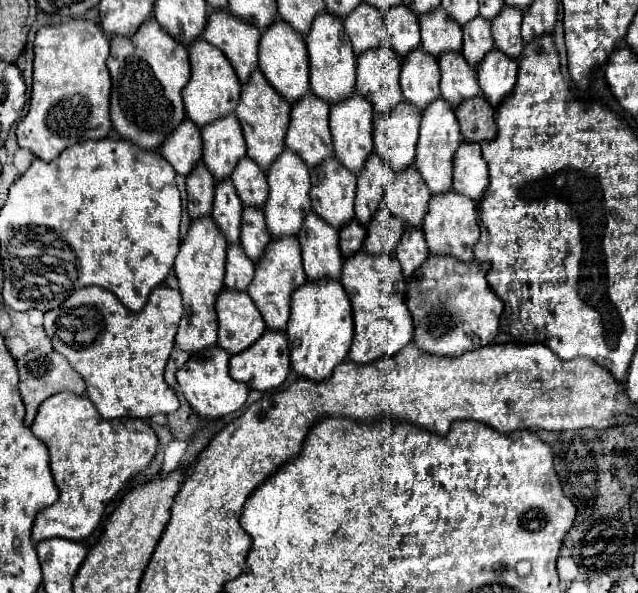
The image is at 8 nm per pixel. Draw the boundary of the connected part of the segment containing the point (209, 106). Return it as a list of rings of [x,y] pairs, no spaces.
[[[199,37],[189,45],[189,61],[191,61],[191,79],[183,87],[181,95],[183,95],[185,111],[193,119],[193,123],[197,123],[197,127],[203,127],[209,121],[219,119],[221,115],[233,113],[235,103],[239,101],[241,83],[231,61],[223,55],[223,51]]]

